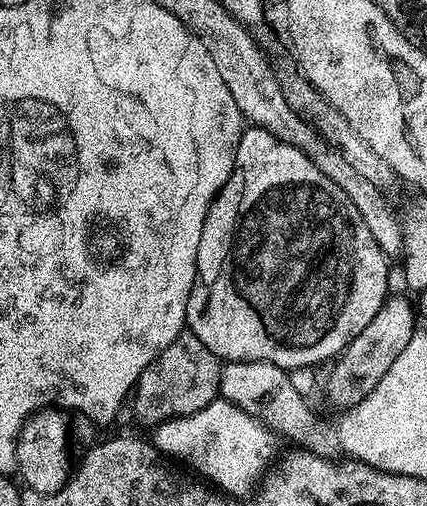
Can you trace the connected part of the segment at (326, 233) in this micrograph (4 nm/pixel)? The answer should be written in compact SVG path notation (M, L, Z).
M250 125L242 129L237 155L233 161L233 175L226 180L225 187L214 198L205 217L197 257L199 285L191 288L191 296L187 300L185 325L188 333L199 336L199 340L203 340L203 344L207 344L209 351L222 363L266 362L290 372L301 370L304 366L317 366L320 362L328 363L336 359L349 345L349 341L359 336L359 332L363 332L367 324L371 324L371 320L375 320L375 312L379 312L385 299L390 297L389 262L390 259L379 248L379 244L375 244L375 236L371 236L371 228L367 228L359 208L351 204L347 192L343 192L339 184L335 184L323 172L319 172L319 168L311 164L309 157L299 152L299 148L279 140L262 126Z

